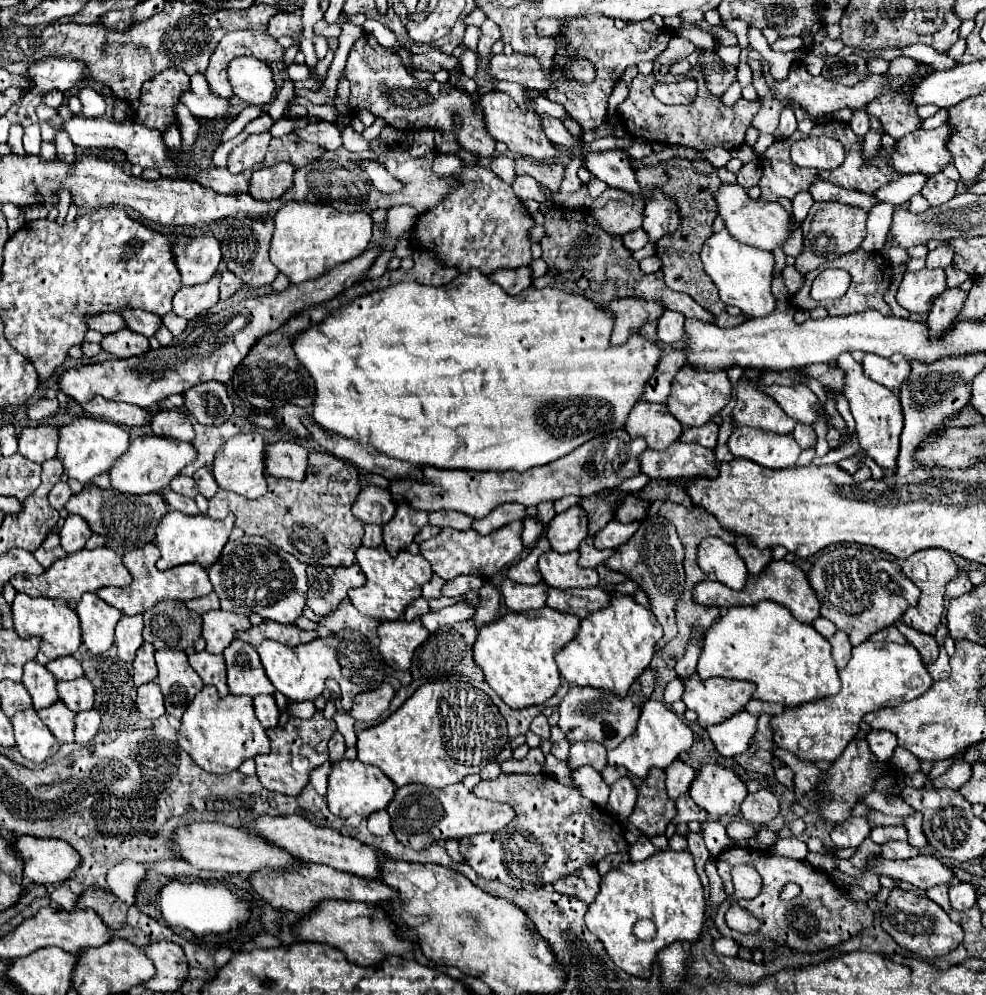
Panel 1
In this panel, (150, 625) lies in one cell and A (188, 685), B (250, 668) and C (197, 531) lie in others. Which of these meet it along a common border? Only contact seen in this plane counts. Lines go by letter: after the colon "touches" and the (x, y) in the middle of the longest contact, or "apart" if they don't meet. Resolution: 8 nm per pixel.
A: touches (172, 648)
B: apart
C: apart

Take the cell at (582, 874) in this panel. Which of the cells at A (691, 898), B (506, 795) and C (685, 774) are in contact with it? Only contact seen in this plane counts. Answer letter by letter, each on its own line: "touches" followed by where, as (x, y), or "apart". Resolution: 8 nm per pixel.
A: touches (597, 892)
B: touches (573, 871)
C: apart

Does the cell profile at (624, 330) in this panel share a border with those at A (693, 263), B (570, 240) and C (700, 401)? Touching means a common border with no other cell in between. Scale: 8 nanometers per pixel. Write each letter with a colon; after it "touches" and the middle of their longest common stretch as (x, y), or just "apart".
A: apart
B: touches (638, 297)
C: apart

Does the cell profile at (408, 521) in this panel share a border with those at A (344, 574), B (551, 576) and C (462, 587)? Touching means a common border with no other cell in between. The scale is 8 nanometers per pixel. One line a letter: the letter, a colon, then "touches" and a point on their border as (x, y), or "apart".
A: apart
B: apart
C: apart

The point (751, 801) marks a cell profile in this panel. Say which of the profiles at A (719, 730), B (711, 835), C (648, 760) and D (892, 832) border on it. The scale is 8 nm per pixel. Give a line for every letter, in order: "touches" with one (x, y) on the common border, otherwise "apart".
A: apart
B: apart
C: apart
D: apart

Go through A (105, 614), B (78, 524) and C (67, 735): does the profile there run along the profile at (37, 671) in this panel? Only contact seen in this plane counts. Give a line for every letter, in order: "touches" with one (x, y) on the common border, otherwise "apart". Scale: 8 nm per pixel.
A: apart
B: apart
C: touches (48, 705)

